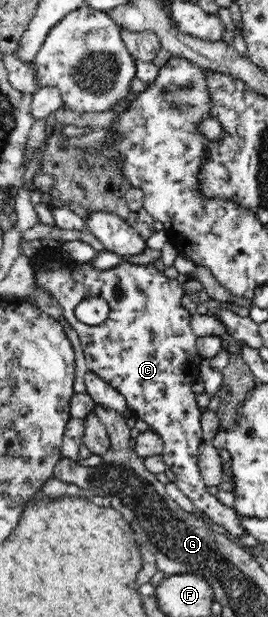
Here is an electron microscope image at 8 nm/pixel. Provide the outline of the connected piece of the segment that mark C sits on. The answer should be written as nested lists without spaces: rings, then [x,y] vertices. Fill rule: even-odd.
[[[43,245],[42,252],[32,260],[41,264],[33,271],[37,283],[53,295],[61,305],[67,323],[75,329],[88,370],[123,394],[135,416],[148,424],[148,430],[161,435],[165,442],[165,450],[162,450],[164,462],[175,474],[174,482],[179,490],[189,497],[195,508],[225,528],[232,538],[249,536],[235,509],[223,505],[215,495],[211,495],[200,475],[197,457],[203,438],[201,410],[191,387],[200,376],[201,358],[197,355],[197,336],[190,326],[192,316],[182,304],[183,284],[164,276],[156,266],[129,262],[121,262],[104,272],[93,269],[91,262],[76,263],[79,264],[78,272],[52,268],[55,267],[53,262],[59,266],[65,260],[62,250],[50,252]],[[45,262],[52,262],[52,267],[45,267]],[[117,292],[123,293],[121,300],[118,300]],[[89,297],[103,298],[108,302],[111,312],[107,322],[87,326],[77,320],[75,306]]]

